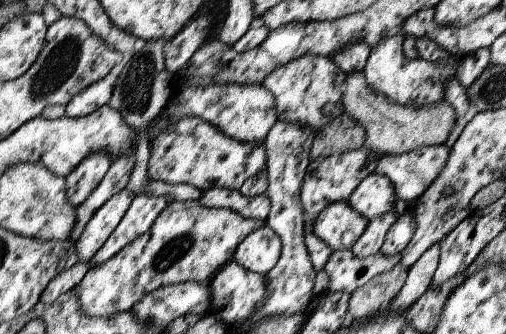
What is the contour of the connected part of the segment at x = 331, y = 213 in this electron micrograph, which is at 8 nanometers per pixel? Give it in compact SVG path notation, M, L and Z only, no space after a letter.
M334 202L316 215L314 234L333 251L348 250L364 234L368 220L347 202Z

